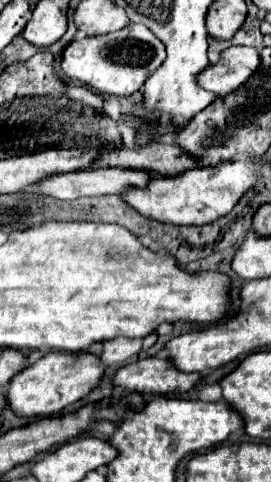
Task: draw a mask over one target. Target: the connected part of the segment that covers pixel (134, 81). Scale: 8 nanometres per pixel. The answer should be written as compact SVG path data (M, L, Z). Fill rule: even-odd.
M128 24L120 32L86 36L68 44L62 54L62 70L72 80L80 80L102 94L132 96L142 88L142 82L164 62L164 58L164 44L144 24Z

